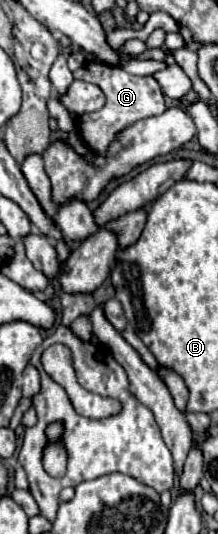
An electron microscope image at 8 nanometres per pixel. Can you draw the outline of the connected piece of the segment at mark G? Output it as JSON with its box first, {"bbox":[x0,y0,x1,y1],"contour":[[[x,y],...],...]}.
{"bbox":[74,61,162,153],"contour":[[[100,61],[84,63],[80,69],[74,71],[74,77],[88,83],[96,83],[106,95],[106,105],[102,109],[94,113],[86,113],[76,119],[78,131],[82,133],[84,141],[90,145],[94,153],[104,153],[110,141],[114,139],[114,135],[122,131],[124,127],[132,125],[134,121],[162,113],[162,89],[154,77],[136,77],[136,75],[126,73],[120,67],[110,67]]]}

